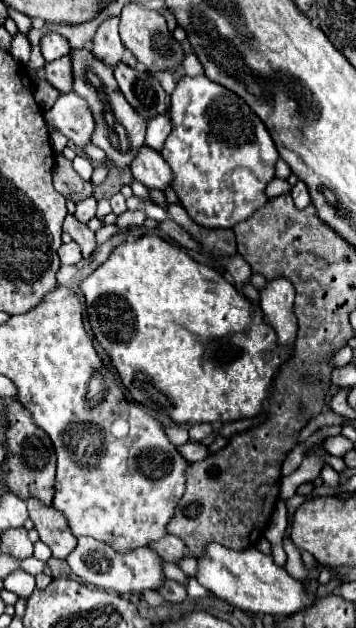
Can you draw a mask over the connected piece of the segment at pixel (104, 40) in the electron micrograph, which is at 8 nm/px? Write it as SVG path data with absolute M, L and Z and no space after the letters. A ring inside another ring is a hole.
M110 17L98 27L92 53L96 59L106 63L108 67L116 67L118 63L122 63L124 51L126 47L122 45L118 35L118 17Z

